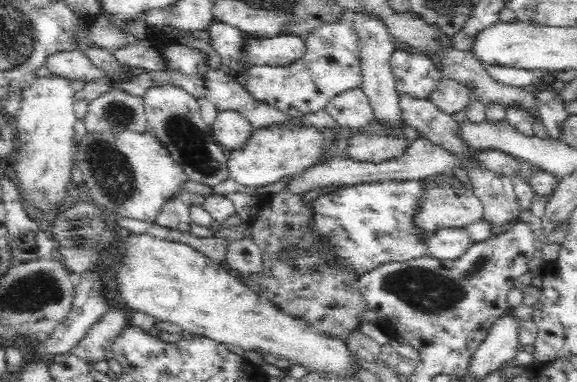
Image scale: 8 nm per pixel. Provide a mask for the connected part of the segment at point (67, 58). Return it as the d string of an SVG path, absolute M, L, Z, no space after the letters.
M77 50L52 54L45 66L50 67L56 76L68 81L83 80L89 83L105 78L110 84L114 83L114 77L110 77L106 69L96 66Z

